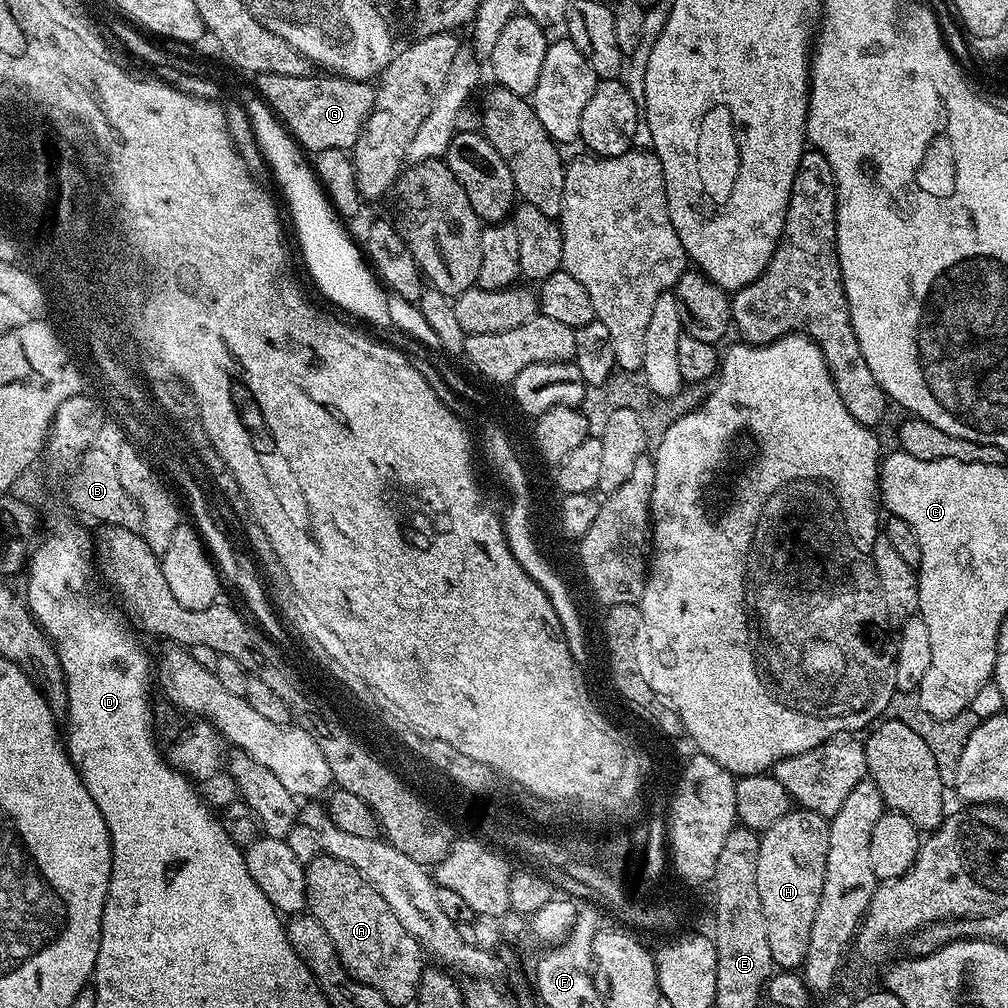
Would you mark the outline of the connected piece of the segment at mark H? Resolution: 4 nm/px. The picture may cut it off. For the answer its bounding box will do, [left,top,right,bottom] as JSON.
[758,808,828,970]

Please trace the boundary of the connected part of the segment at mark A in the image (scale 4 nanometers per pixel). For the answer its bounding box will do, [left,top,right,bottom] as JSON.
[304,856,426,1005]

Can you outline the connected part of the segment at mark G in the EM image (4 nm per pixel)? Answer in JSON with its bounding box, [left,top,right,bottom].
[254,74,376,154]

